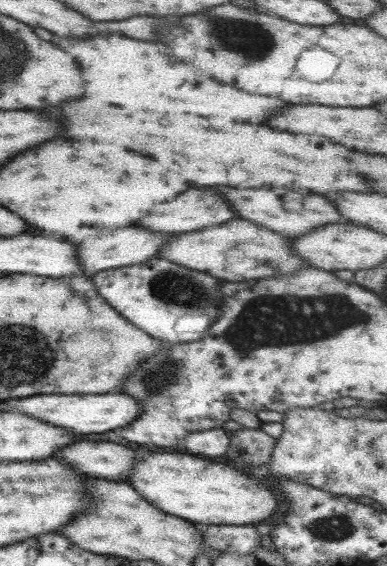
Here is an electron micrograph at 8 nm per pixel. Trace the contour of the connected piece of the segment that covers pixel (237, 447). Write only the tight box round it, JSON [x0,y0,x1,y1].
[225,428,275,467]

